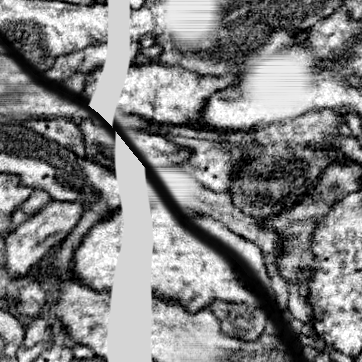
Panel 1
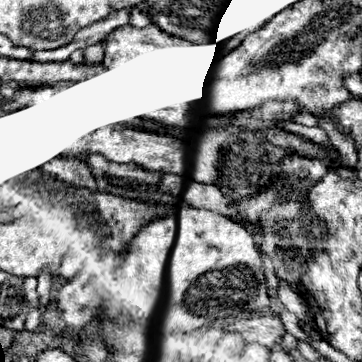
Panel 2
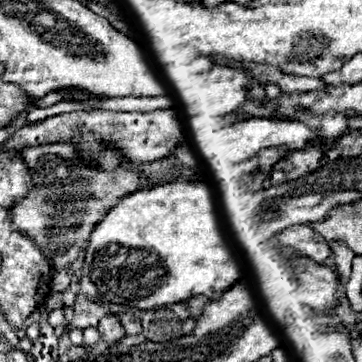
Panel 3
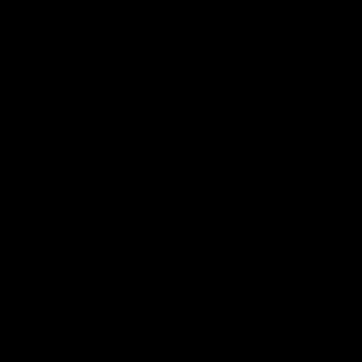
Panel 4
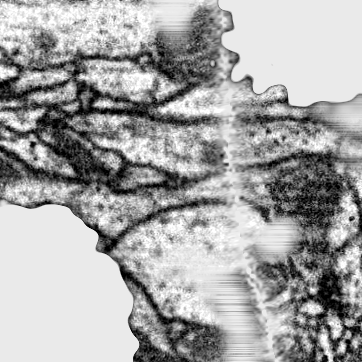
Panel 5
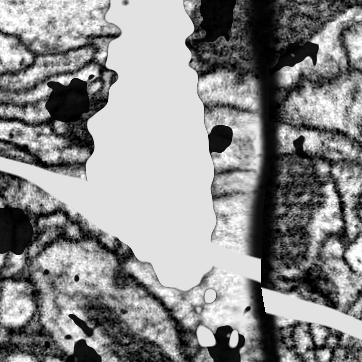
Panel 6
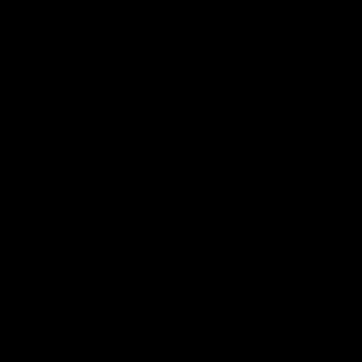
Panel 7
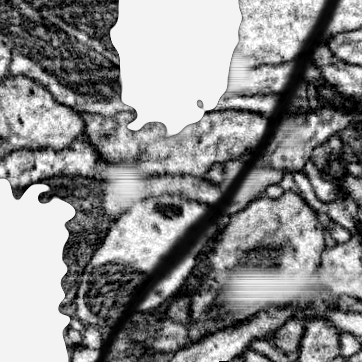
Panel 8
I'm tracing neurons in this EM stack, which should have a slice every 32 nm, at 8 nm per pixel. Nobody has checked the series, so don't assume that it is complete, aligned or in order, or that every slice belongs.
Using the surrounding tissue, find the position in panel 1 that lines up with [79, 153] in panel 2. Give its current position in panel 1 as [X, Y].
[64, 114]

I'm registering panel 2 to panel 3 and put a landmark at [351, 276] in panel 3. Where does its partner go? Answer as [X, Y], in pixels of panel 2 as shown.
[37, 293]

